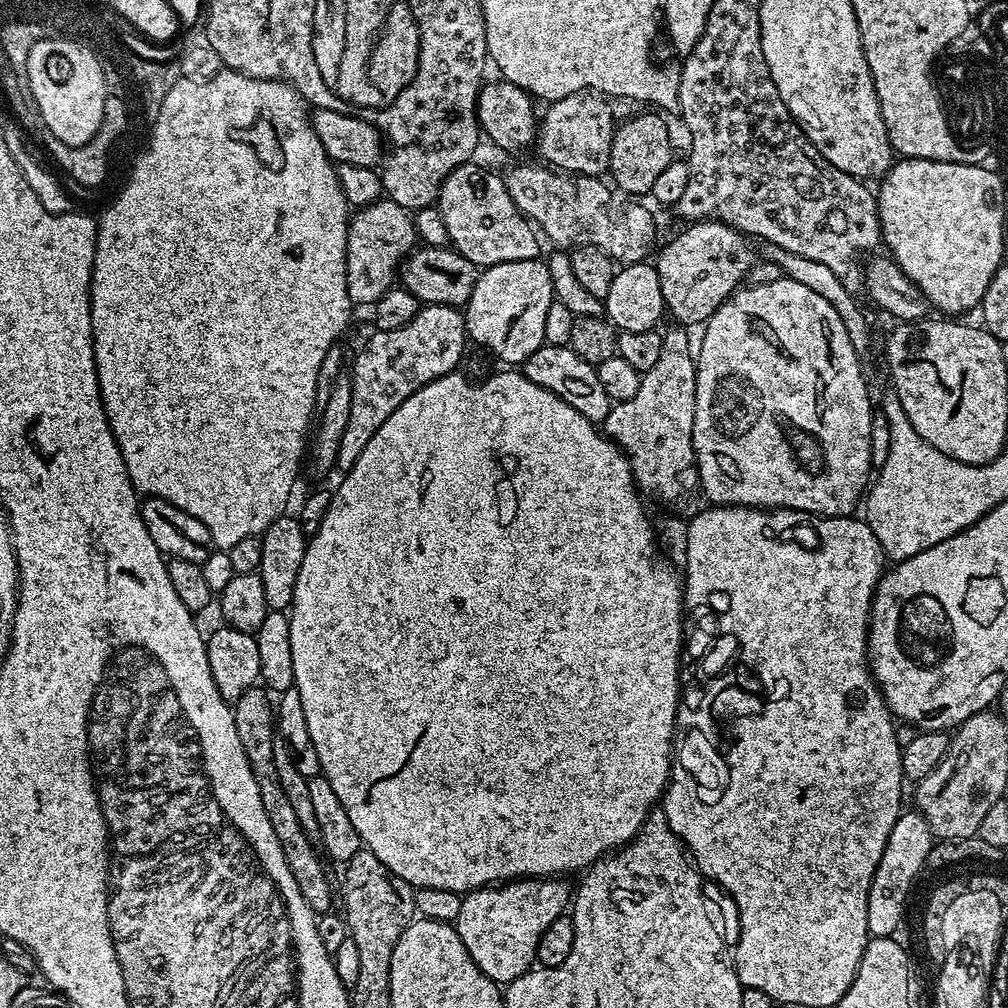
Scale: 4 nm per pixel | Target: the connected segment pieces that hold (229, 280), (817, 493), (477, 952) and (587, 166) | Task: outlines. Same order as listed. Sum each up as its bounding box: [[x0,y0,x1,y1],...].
[[90,70,354,550],[693,278,874,516],[455,878,570,986],[534,92,618,177]]

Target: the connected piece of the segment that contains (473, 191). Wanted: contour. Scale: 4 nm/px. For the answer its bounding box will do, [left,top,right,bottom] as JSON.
[438,162,541,270]

